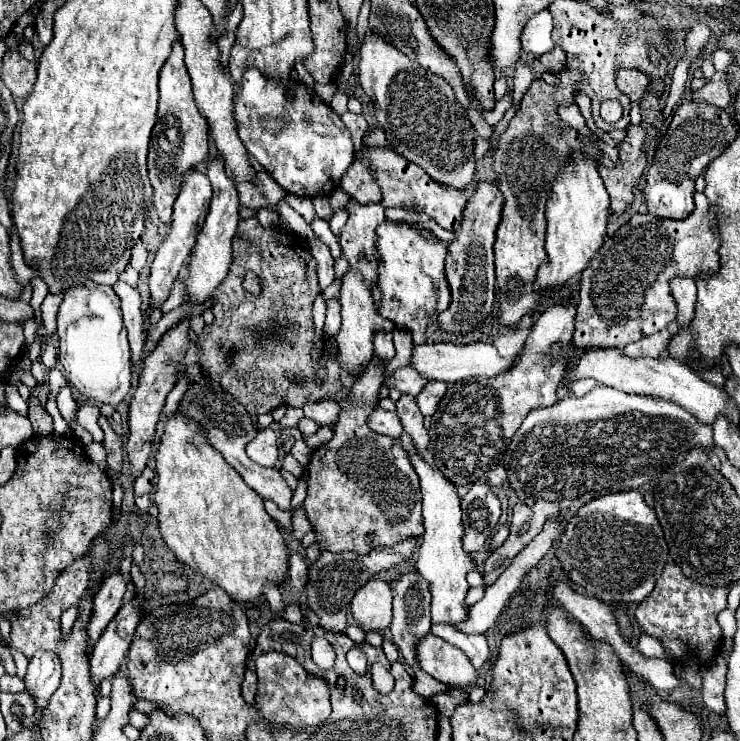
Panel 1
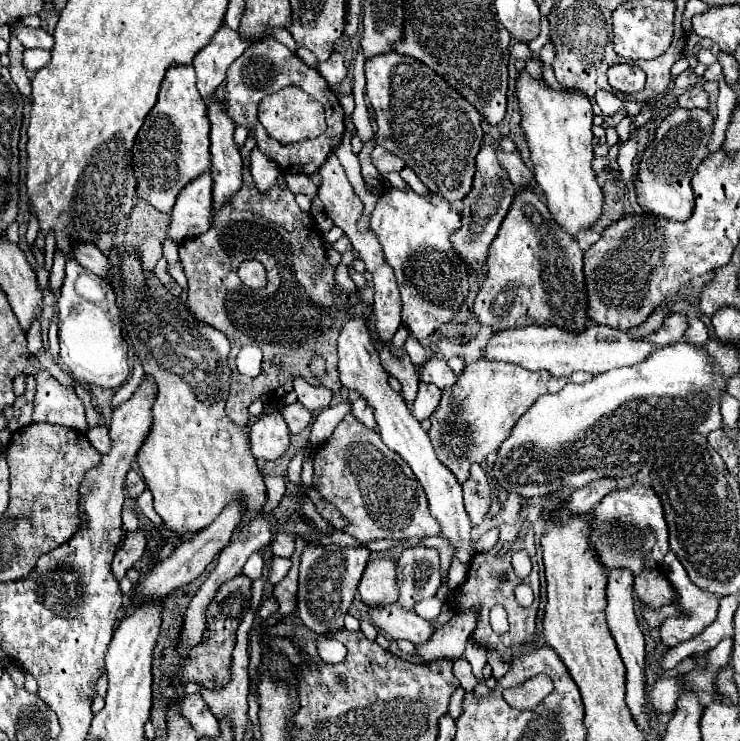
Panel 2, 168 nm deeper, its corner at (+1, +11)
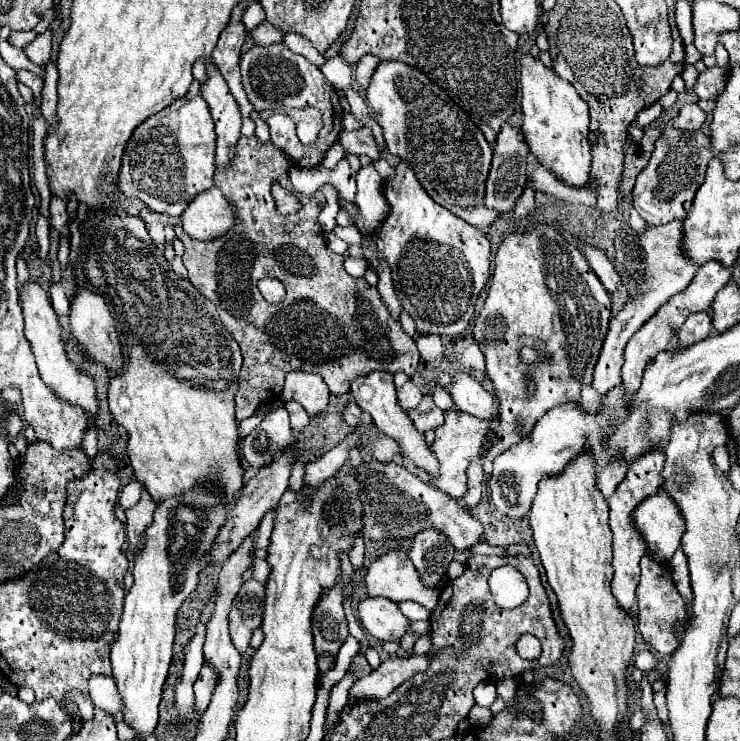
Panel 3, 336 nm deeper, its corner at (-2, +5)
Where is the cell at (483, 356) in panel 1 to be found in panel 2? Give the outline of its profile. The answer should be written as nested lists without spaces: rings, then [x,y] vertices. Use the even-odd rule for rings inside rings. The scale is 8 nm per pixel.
[[[530,325],[520,329],[508,329],[494,333],[488,339],[484,359],[486,361],[504,361],[514,363],[530,371],[546,369],[556,379],[568,379],[574,371],[588,371],[592,375],[618,369],[618,367],[630,367],[644,357],[650,357],[658,347],[646,341],[632,341],[628,333],[606,327],[606,325],[590,325],[588,329],[580,333],[572,333],[566,329],[560,329],[556,325]]]

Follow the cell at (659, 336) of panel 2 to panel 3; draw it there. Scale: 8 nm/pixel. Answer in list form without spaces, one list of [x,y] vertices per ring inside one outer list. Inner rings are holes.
[[[693,313],[687,317],[683,327],[679,329],[679,341],[683,347],[689,347],[689,345],[709,337],[711,331],[713,331],[711,317],[707,313]]]

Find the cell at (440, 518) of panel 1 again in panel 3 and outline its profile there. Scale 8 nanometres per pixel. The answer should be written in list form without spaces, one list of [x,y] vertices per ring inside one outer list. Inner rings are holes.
[[[371,371],[363,377],[353,379],[351,383],[351,393],[355,403],[367,411],[373,417],[373,423],[389,437],[393,437],[399,445],[401,445],[401,457],[411,461],[415,471],[427,471],[431,475],[437,475],[437,461],[435,455],[431,453],[429,443],[425,443],[423,433],[419,433],[413,427],[413,421],[409,419],[409,415],[397,405],[397,393],[395,393],[395,385],[393,385],[393,375],[387,375],[387,371]]]

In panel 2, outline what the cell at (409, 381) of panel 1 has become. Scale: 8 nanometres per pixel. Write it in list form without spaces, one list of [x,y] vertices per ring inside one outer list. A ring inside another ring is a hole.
[[[430,357],[428,361],[422,363],[422,367],[416,367],[416,371],[418,371],[422,383],[434,383],[440,389],[452,387],[456,383],[456,375],[448,369],[446,361],[438,359],[438,357]]]

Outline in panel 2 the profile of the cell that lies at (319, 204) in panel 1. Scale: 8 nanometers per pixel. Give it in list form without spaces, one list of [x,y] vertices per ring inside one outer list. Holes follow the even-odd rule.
[[[286,173],[284,175],[286,181],[288,181],[288,187],[292,193],[302,193],[302,195],[308,195],[310,199],[314,199],[318,195],[318,187],[316,183],[308,177],[308,175],[292,175],[292,173]]]

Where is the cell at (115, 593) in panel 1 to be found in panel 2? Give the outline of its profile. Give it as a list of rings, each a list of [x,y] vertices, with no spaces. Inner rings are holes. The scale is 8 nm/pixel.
[[[136,531],[136,533],[126,533],[126,539],[124,539],[124,545],[122,549],[114,555],[114,561],[112,561],[112,573],[114,577],[120,581],[122,577],[126,577],[128,569],[134,567],[134,563],[144,555],[146,551],[146,537],[142,531]]]

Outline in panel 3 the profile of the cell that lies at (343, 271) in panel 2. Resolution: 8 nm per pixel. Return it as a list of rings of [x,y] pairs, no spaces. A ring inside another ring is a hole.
[[[347,257],[344,262],[344,267],[351,276],[360,278],[364,276],[367,267],[369,267],[369,263],[363,257],[361,259],[359,257]]]

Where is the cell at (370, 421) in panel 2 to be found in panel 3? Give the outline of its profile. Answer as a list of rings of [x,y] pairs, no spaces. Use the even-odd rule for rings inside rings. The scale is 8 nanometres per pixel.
[[[351,401],[351,403],[347,403],[345,405],[345,409],[343,409],[343,421],[347,423],[347,425],[351,425],[351,427],[355,427],[355,425],[359,425],[361,423],[361,409],[359,409],[359,405],[355,403],[355,401]]]

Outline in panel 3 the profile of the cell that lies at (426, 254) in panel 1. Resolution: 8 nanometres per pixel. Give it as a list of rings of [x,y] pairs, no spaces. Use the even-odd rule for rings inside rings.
[[[405,161],[395,165],[395,177],[385,181],[383,189],[389,213],[375,233],[375,243],[391,267],[393,287],[403,309],[413,317],[421,335],[463,333],[473,317],[475,301],[491,277],[491,243],[487,235],[437,205],[417,183]]]

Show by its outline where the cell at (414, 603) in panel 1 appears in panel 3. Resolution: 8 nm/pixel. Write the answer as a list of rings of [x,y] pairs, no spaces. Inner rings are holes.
[[[423,529],[413,537],[409,559],[413,561],[425,587],[435,587],[441,577],[445,577],[453,557],[455,547],[441,531]]]

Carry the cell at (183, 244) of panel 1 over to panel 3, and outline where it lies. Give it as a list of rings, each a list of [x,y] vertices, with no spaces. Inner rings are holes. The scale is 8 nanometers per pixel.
[[[213,187],[211,191],[197,195],[189,203],[185,213],[181,215],[181,223],[193,239],[213,241],[235,227],[237,211],[235,205],[231,205],[225,195],[217,187]]]

